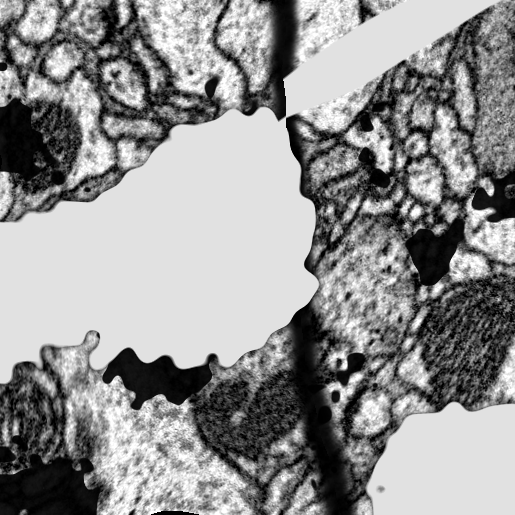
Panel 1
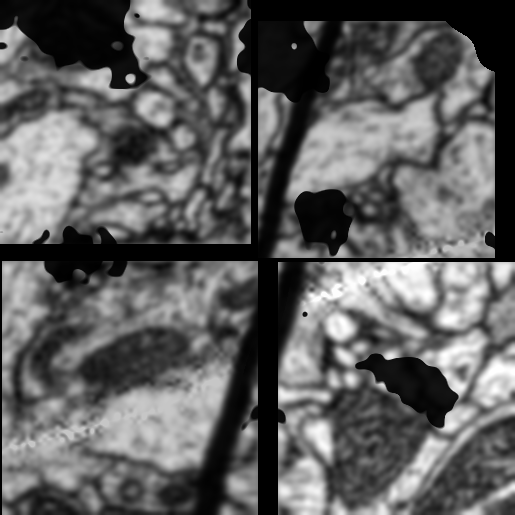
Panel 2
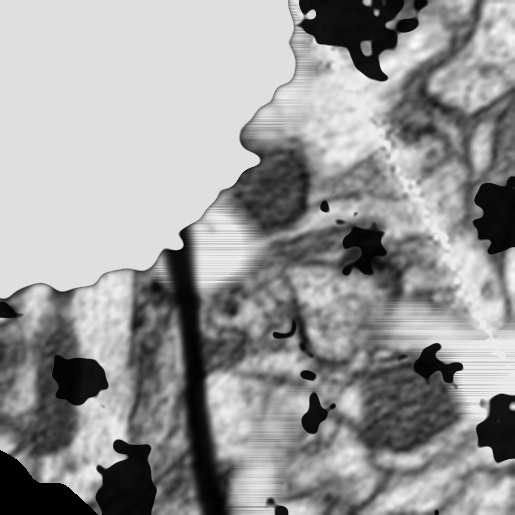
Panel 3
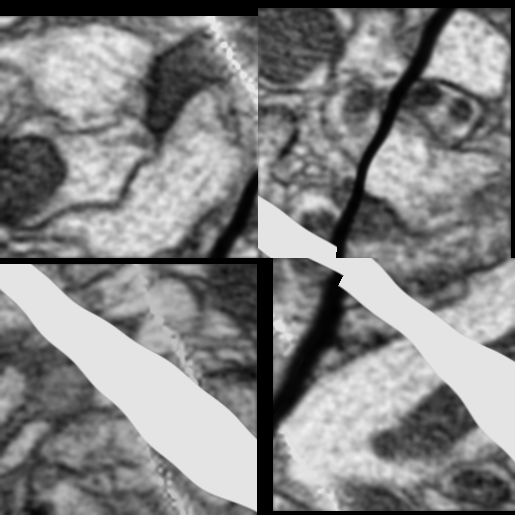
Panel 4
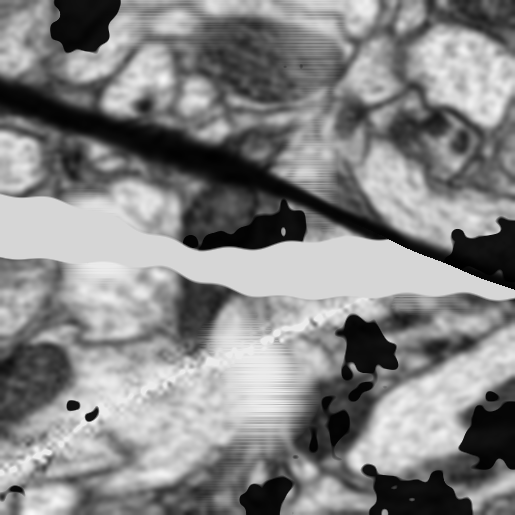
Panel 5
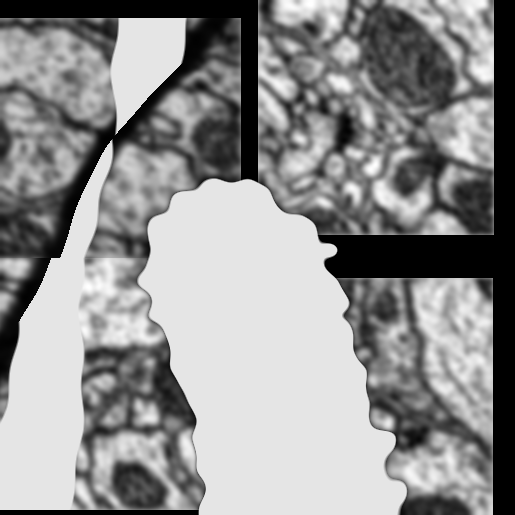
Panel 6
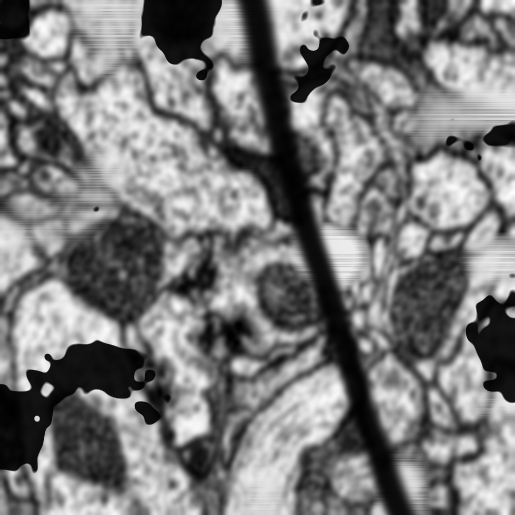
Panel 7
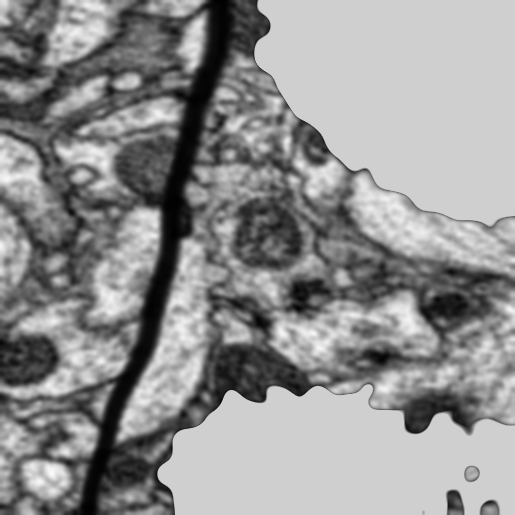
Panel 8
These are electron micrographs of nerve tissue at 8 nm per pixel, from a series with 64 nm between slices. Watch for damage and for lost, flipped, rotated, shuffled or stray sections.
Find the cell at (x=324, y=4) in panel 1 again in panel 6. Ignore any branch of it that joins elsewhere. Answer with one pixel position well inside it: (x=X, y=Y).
(x=126, y=190)

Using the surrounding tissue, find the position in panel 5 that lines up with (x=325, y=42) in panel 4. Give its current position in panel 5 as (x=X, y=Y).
(x=325, y=68)

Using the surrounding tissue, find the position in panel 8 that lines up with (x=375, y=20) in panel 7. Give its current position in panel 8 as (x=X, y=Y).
(x=1, y=109)

